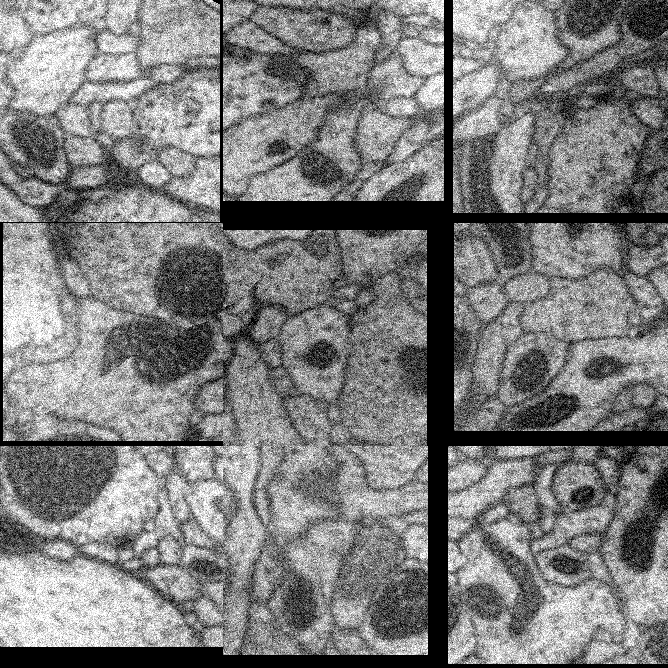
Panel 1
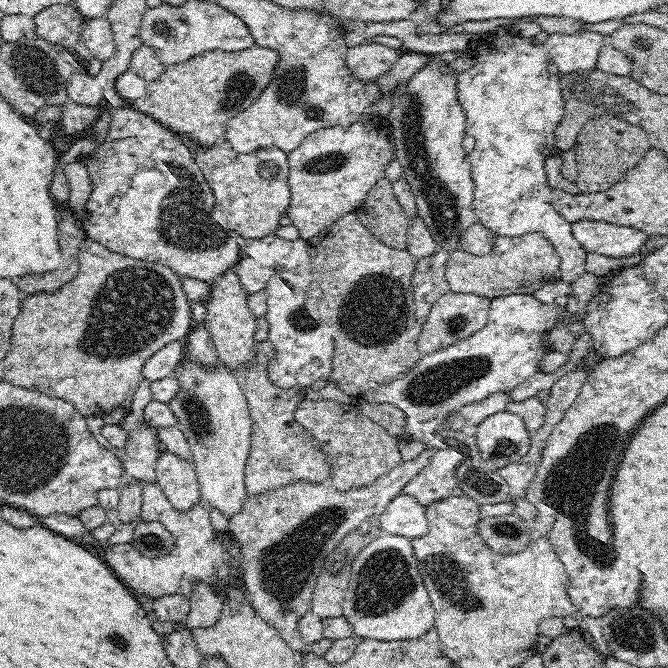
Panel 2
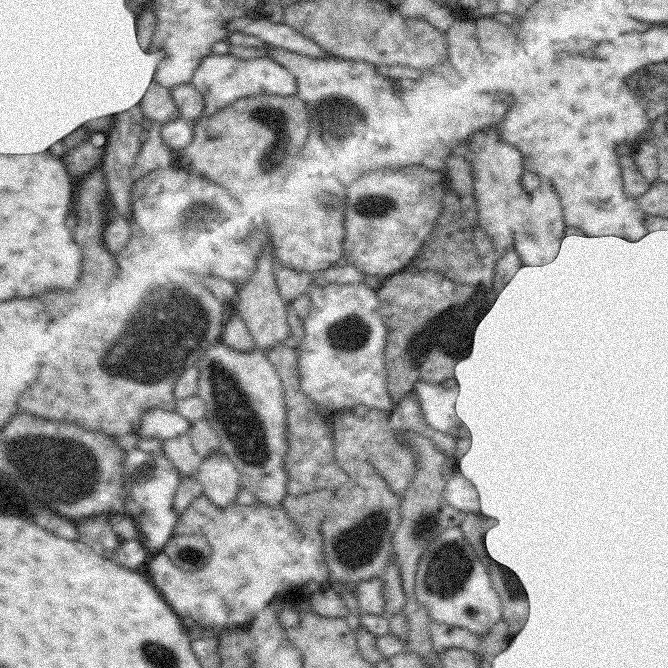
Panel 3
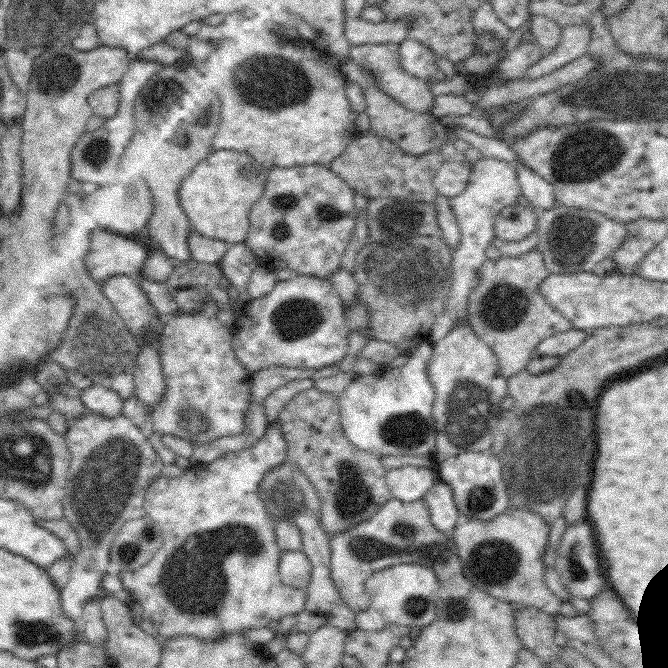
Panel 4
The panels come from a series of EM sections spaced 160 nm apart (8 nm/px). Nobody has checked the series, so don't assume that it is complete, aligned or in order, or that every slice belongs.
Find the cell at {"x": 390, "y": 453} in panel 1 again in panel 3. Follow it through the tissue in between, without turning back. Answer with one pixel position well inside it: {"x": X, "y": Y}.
{"x": 359, "y": 443}

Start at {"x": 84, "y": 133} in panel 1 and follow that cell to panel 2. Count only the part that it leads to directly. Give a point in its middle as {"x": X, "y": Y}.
{"x": 60, "y": 25}

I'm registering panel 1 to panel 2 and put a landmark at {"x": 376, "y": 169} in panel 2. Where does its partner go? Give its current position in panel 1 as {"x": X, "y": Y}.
{"x": 416, "y": 235}

